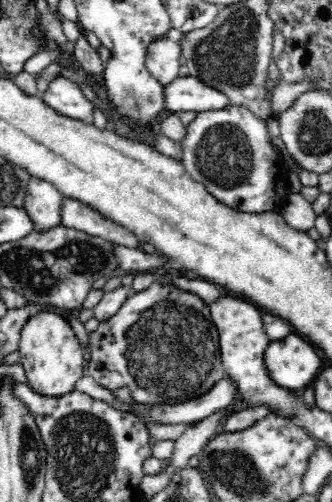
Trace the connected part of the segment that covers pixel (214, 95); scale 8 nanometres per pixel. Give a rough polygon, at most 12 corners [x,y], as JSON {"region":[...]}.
{"region":[[193,76],[163,88],[169,113],[227,108],[229,97]]}

